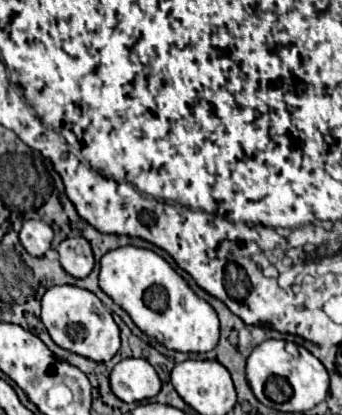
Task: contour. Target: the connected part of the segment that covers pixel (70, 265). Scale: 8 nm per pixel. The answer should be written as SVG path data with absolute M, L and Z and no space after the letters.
M70 237L58 245L60 265L64 271L76 279L86 279L94 269L94 255L86 239Z

